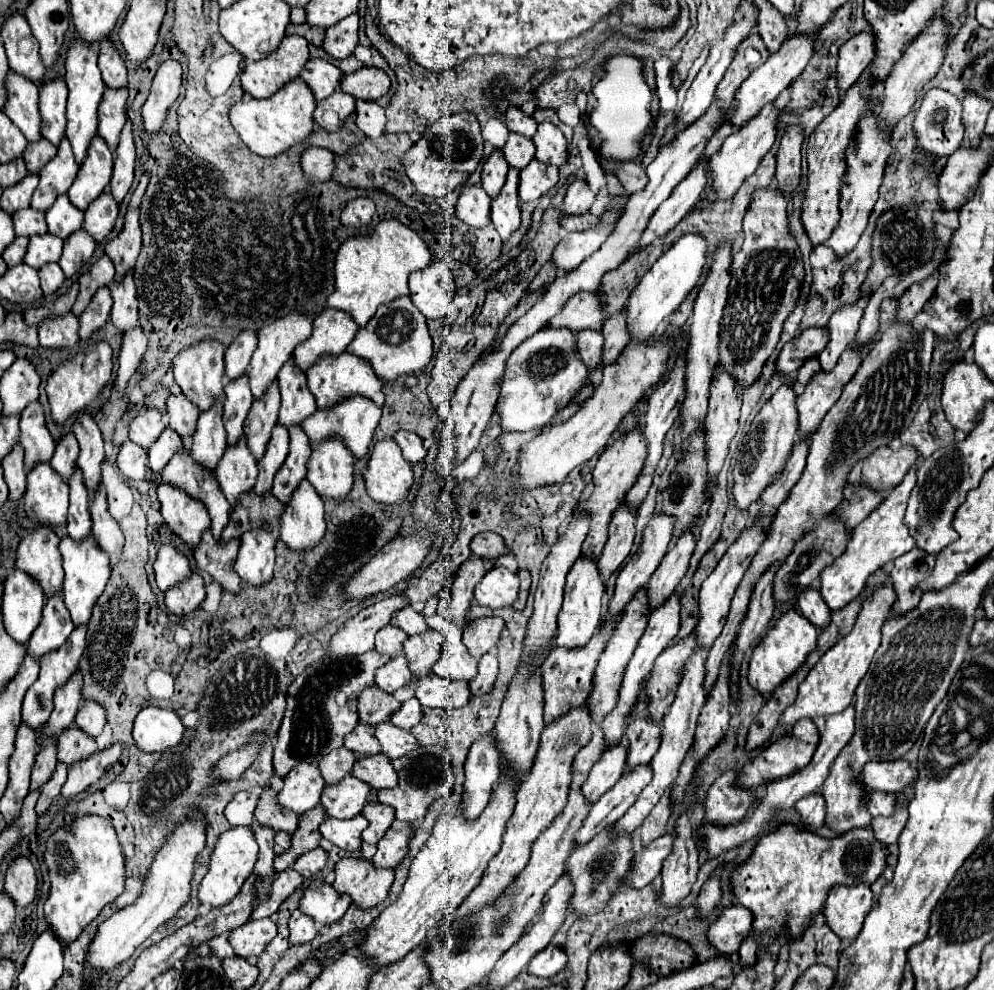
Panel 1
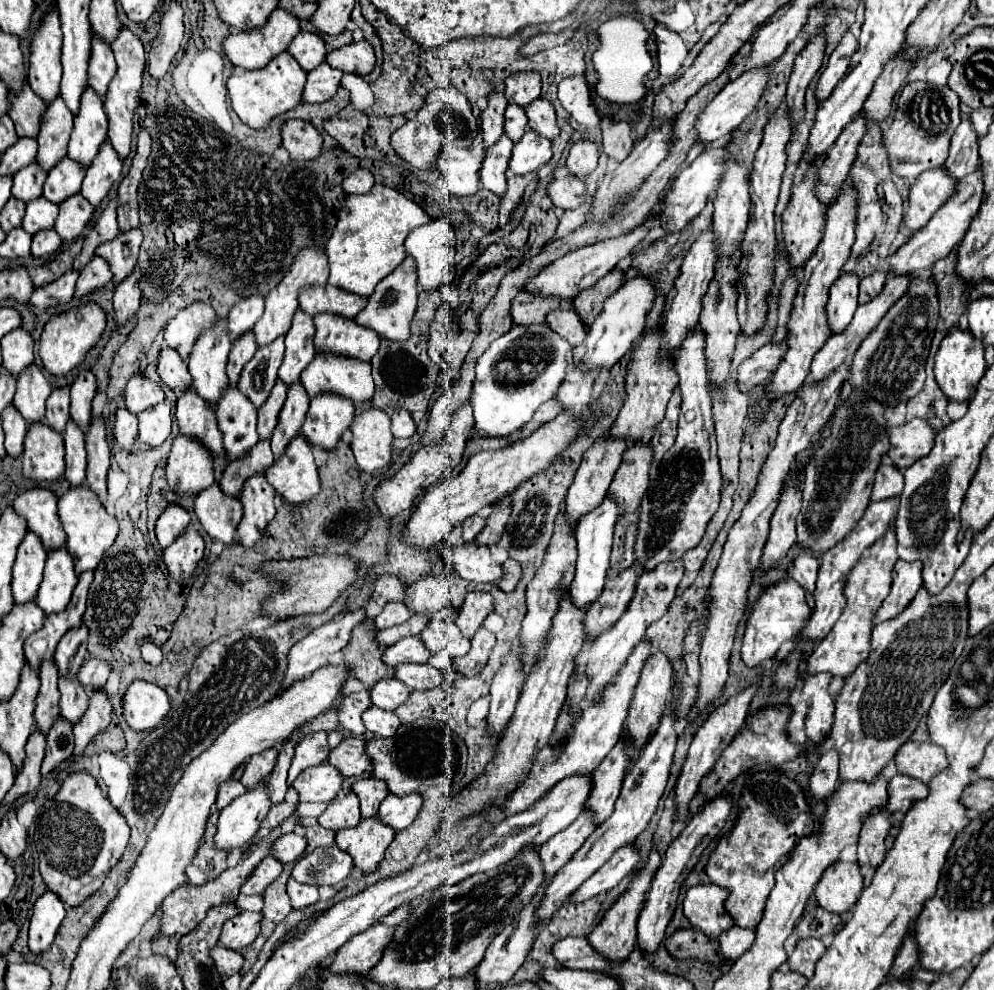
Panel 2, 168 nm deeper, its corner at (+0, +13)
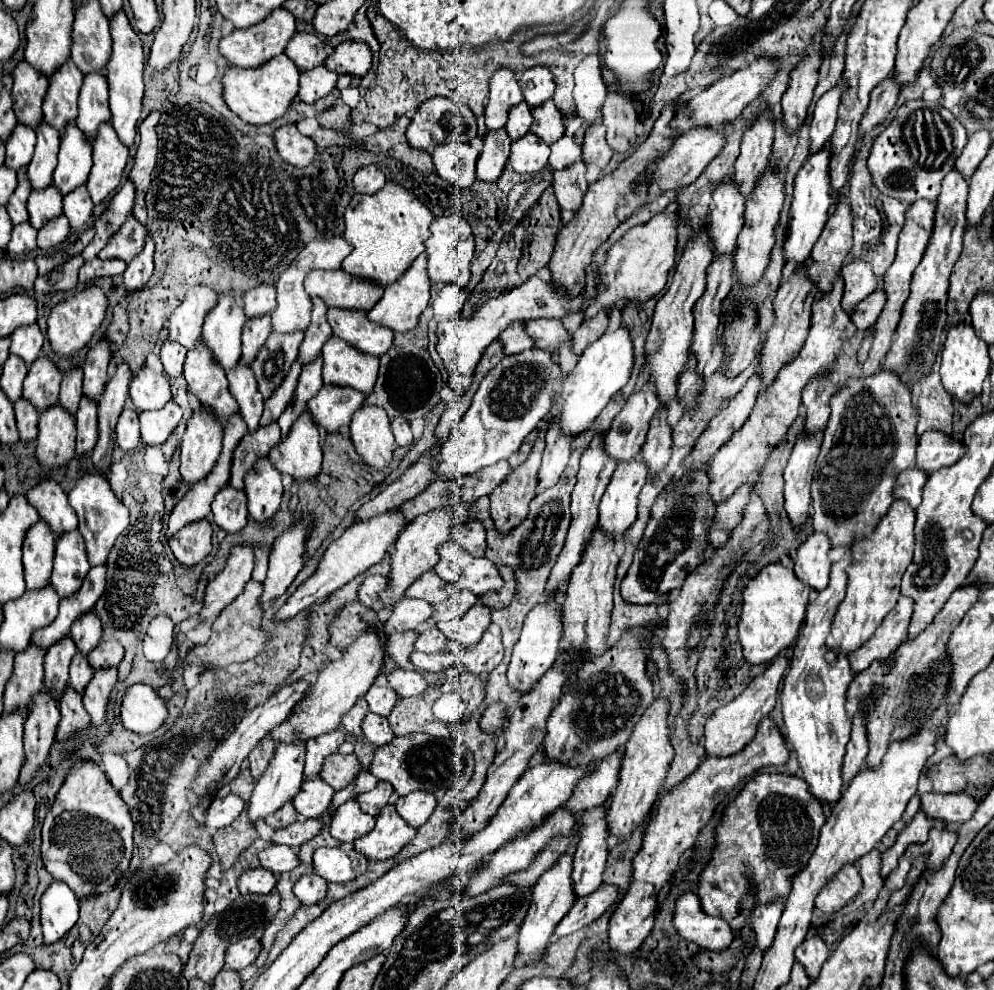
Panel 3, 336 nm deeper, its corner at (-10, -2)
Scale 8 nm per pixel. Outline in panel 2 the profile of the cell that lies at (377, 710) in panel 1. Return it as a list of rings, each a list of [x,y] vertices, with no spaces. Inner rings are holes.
[[[365,617],[359,627],[353,629],[351,641],[343,647],[343,661],[351,671],[355,671],[355,677],[369,689],[379,679],[393,677],[393,669],[383,663],[381,655],[385,651],[383,645],[375,641],[377,629],[373,625],[371,617]]]

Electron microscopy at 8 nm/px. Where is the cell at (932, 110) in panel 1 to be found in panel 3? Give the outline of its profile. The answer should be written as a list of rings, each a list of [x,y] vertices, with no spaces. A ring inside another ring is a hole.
[[[927,100],[905,102],[887,130],[875,138],[869,156],[869,170],[879,192],[897,200],[937,200],[945,174],[955,166],[967,144],[967,130],[941,104]]]

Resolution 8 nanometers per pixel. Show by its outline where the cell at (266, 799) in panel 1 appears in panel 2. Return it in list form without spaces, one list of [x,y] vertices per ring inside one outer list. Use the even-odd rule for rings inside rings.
[[[271,747],[271,749],[265,749],[263,753],[257,753],[255,757],[251,757],[245,765],[245,773],[241,777],[241,783],[245,787],[253,787],[257,785],[257,781],[261,781],[265,775],[269,775],[275,767],[275,757],[277,757],[277,749]]]

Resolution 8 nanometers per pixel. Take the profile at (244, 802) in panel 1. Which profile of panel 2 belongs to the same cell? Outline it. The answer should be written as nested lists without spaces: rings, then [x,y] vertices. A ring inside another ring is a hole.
[[[235,779],[223,781],[223,785],[219,785],[219,793],[217,793],[217,801],[215,801],[217,809],[227,807],[227,803],[231,803],[231,801],[233,801],[233,797],[237,797],[237,795],[245,793],[243,789],[245,789],[245,787],[243,787],[239,781],[235,781]]]

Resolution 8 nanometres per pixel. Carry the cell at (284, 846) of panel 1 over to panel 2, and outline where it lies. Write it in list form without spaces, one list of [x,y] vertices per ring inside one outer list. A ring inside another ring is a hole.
[[[281,801],[279,805],[273,805],[273,807],[271,807],[271,811],[267,813],[267,817],[265,817],[263,821],[267,823],[267,827],[277,827],[277,825],[283,823],[295,809],[297,809],[297,805],[287,803],[287,801]]]

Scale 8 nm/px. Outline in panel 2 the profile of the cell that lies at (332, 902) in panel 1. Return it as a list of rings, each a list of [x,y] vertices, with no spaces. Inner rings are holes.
[[[337,845],[317,847],[315,851],[303,855],[295,867],[293,877],[303,883],[315,885],[337,885],[353,869],[353,859],[349,853],[343,853]]]

